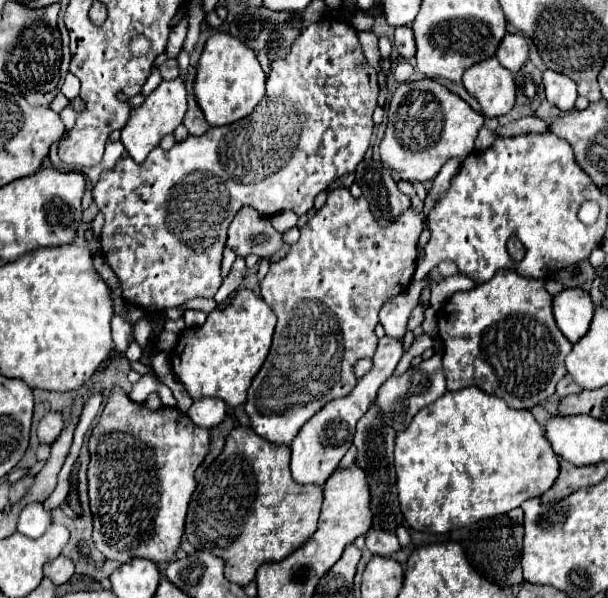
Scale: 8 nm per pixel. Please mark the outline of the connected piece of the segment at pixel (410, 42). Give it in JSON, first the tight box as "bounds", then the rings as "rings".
{"bounds":[393,27,415,59],"rings":[[[397,27],[393,43],[403,59],[415,57],[415,39],[413,39],[413,31],[409,27]]]}

